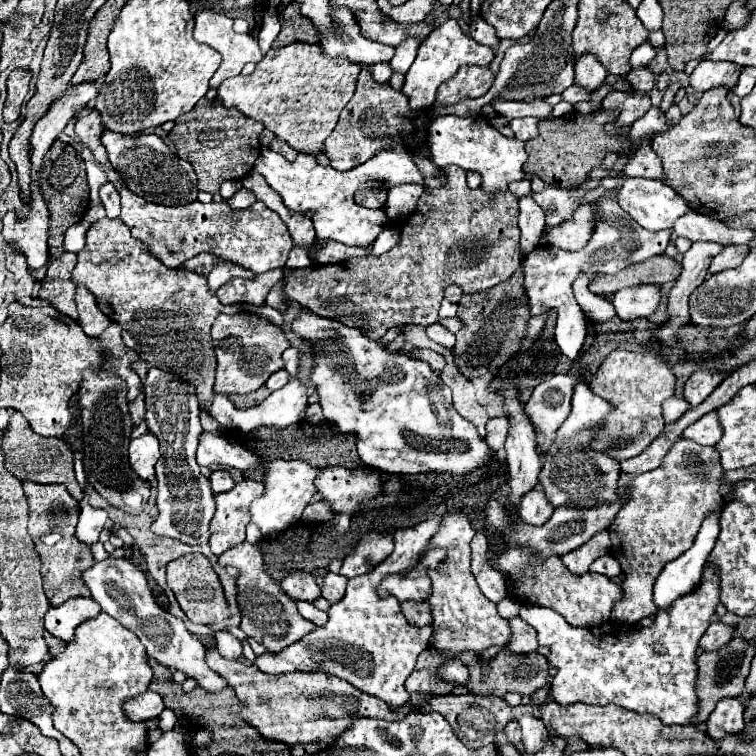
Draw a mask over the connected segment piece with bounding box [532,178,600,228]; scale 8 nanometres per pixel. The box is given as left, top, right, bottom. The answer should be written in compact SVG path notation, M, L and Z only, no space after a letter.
M588 178L578 188L544 188L540 194L534 194L532 198L536 204L546 212L546 226L556 228L558 224L570 220L570 216L582 206L582 200L588 190L596 190L600 180Z

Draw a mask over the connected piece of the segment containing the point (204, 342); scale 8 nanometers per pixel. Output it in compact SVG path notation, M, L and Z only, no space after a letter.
M102 218L90 226L86 232L86 248L78 254L72 280L94 292L100 310L112 322L122 324L124 344L134 348L144 362L182 376L196 386L204 430L224 434L220 422L204 408L216 394L216 356L210 328L220 312L242 312L242 304L220 304L208 292L206 276L166 268L150 254L146 244L130 236L128 226L120 218Z

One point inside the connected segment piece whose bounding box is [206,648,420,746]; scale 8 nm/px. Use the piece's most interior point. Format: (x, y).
(296, 707)

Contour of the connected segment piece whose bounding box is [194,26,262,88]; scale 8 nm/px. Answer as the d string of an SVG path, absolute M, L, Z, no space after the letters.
M194 26L194 38L222 54L220 68L210 78L210 88L218 88L226 78L238 76L246 62L262 60L256 38L252 38L250 34L236 34L232 28L210 28L210 26L196 28Z

